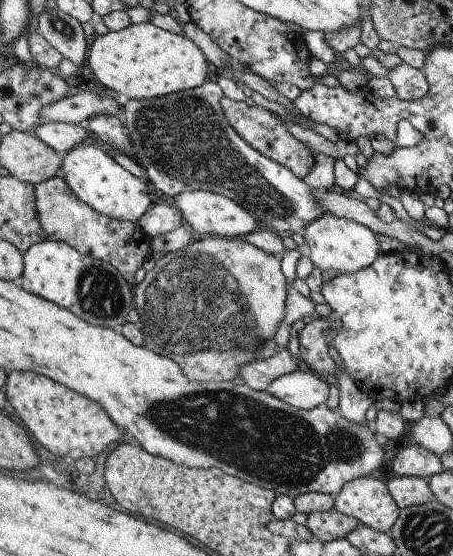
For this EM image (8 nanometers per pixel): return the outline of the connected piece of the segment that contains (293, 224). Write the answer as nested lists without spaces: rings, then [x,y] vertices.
[[[205,82],[195,89],[188,89],[151,99],[130,99],[121,106],[121,119],[134,152],[134,161],[143,168],[145,179],[161,193],[176,198],[183,192],[205,190],[236,200],[243,208],[257,216],[262,227],[269,227],[276,234],[290,235],[303,232],[306,225],[323,212],[314,201],[310,187],[288,167],[277,163],[253,149],[227,121],[220,101],[224,96],[217,82]]]

